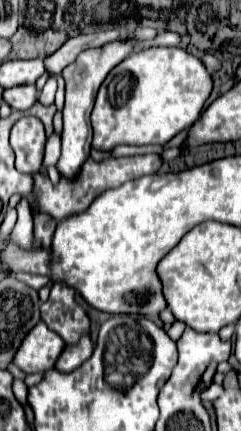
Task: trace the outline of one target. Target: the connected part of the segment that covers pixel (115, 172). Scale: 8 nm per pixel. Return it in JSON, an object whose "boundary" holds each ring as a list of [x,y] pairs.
{"boundary":[[[143,154],[143,156],[121,156],[121,158],[105,158],[101,162],[95,162],[91,156],[89,160],[85,160],[85,166],[81,168],[81,176],[77,176],[77,180],[61,180],[59,184],[51,184],[47,174],[33,174],[33,196],[35,196],[35,208],[39,212],[45,212],[49,216],[53,216],[55,220],[63,220],[75,212],[83,212],[101,192],[105,192],[107,188],[117,188],[123,186],[129,180],[137,180],[145,174],[155,174],[161,168],[163,160],[159,154]]]}

